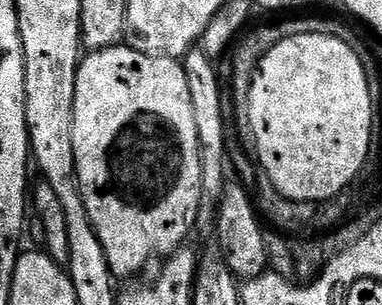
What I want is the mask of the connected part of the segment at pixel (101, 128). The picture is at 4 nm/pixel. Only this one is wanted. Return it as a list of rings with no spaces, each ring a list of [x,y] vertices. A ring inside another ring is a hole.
[[[127,45],[88,52],[77,64],[73,152],[81,200],[105,250],[109,270],[118,280],[132,280],[156,255],[168,257],[186,246],[185,238],[194,234],[199,213],[201,146],[185,69],[178,60],[139,53]]]

